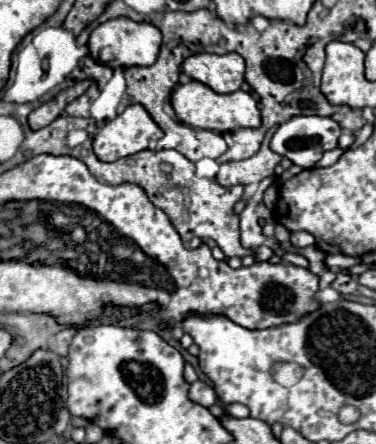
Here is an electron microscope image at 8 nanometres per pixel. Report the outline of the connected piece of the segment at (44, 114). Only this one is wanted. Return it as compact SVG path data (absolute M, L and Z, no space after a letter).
M80 81L80 83L76 83L76 85L72 85L72 87L64 89L64 91L60 91L52 101L48 101L48 103L40 105L38 109L34 109L34 111L28 115L28 125L30 125L30 129L32 129L32 131L38 131L38 129L42 129L42 127L48 127L56 117L62 115L62 111L66 109L66 105L68 105L70 101L74 101L76 97L80 97L80 95L90 87L90 83L92 83L92 81Z

